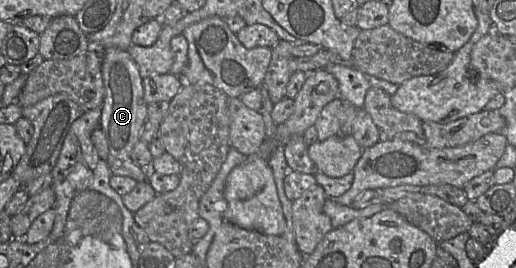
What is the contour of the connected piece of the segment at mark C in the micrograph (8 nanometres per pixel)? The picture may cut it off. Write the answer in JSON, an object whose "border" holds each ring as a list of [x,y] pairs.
{"border":[[[111,47],[102,52],[101,66],[105,97],[102,104],[100,128],[109,146],[107,164],[112,175],[131,177],[137,182],[146,181],[148,180],[147,170],[137,166],[131,157],[135,144],[141,140],[149,105],[144,99],[143,78],[138,65],[127,50]]]}

